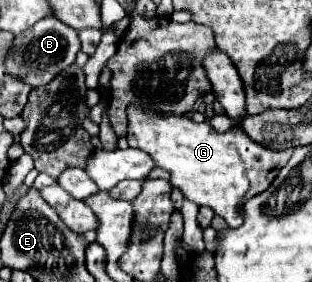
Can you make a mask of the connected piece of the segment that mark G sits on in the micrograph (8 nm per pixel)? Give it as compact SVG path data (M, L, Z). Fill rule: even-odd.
M137 103L127 107L127 117L129 147L149 153L155 167L171 173L169 183L173 187L177 187L189 201L211 207L231 227L239 227L243 223L243 203L251 195L261 193L261 189L267 189L267 185L271 185L275 179L275 173L279 173L293 153L293 149L285 149L283 153L263 149L261 145L255 145L255 141L243 133L243 129L237 127L219 133L207 121L195 123L189 117L155 113Z

